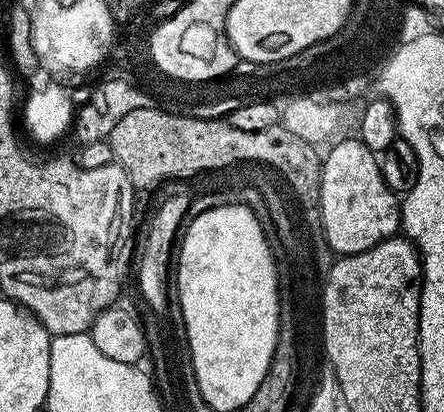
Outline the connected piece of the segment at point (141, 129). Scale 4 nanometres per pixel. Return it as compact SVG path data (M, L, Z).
M159 105L134 109L134 113L126 113L118 125L114 125L107 141L112 147L115 162L128 175L133 188L156 187L167 179L191 180L200 167L216 167L216 163L228 163L228 159L272 159L280 171L284 171L284 180L291 181L292 187L300 191L300 199L304 199L304 207L309 207L314 213L320 210L320 169L322 159L317 148L309 143L307 138L299 139L297 132L288 132L285 127L275 125L262 129L261 132L243 132L234 129L223 119L195 119L192 115L175 115L172 111L163 111Z

